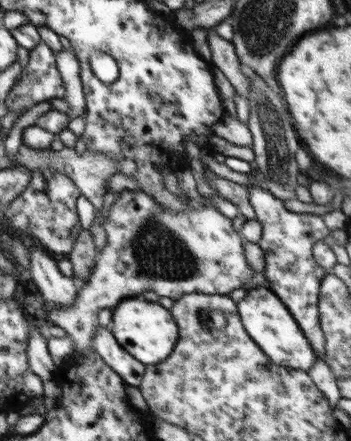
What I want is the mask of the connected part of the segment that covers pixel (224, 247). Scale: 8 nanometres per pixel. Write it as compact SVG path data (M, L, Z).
M123 190L119 193L120 196L117 198L117 201L111 205L109 209L109 214L107 216L107 244L105 248L101 251L99 259L97 259L96 264L94 265L94 271L91 273L88 282L77 292L77 299L66 306L53 306L49 303L45 303L47 307L47 318L46 322L49 324L58 325L62 327L67 334L73 338L73 351L71 359L77 359L83 354L88 354L89 352L94 351L92 346L92 341L97 331L98 326L98 313L101 309L111 308L114 309L116 305L121 300L127 300L129 298L135 298L137 295L141 295L144 291L155 291L157 295L161 297L171 297L171 299L179 299L183 295L194 294L195 292L206 292L207 294L219 294L219 295L228 295L235 289L243 287L251 277L253 277L254 269L246 262L244 243L246 240L242 238L242 235L239 235L237 231L233 228L232 220L225 215L222 215L218 209L215 209L213 206L208 207L208 205L197 205L196 203L191 204L189 210L185 212L173 212L173 210L163 206L157 202L150 195L147 195L143 191L137 190Z

